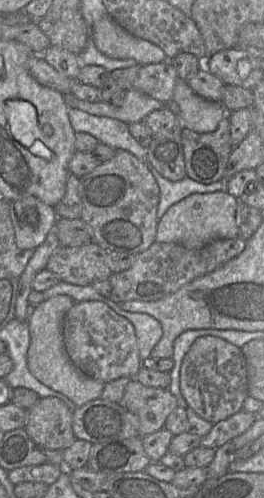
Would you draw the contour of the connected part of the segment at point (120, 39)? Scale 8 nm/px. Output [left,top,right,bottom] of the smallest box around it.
[93,16,169,65]

